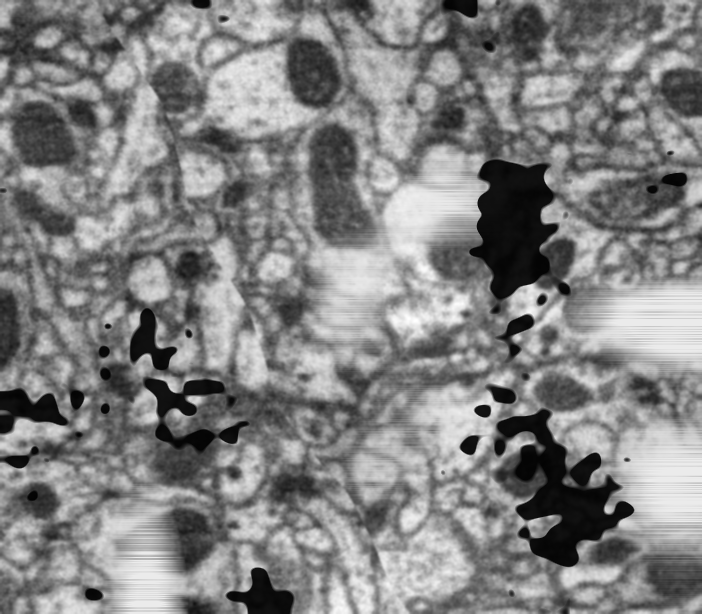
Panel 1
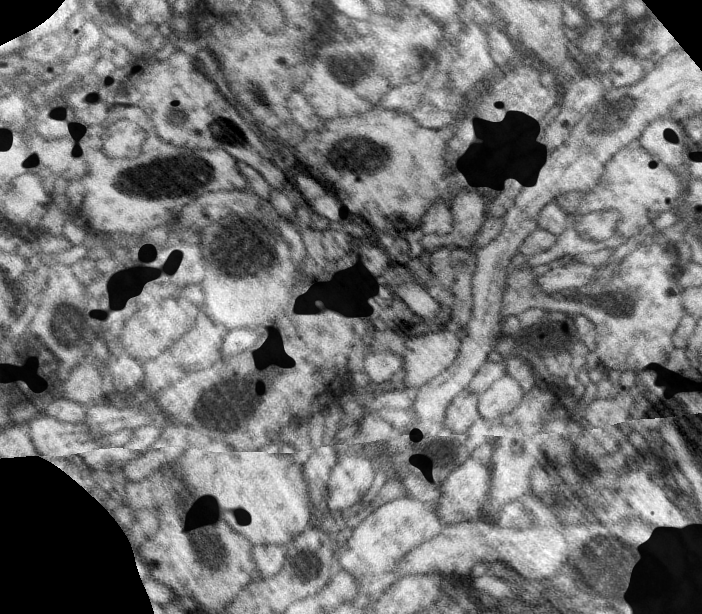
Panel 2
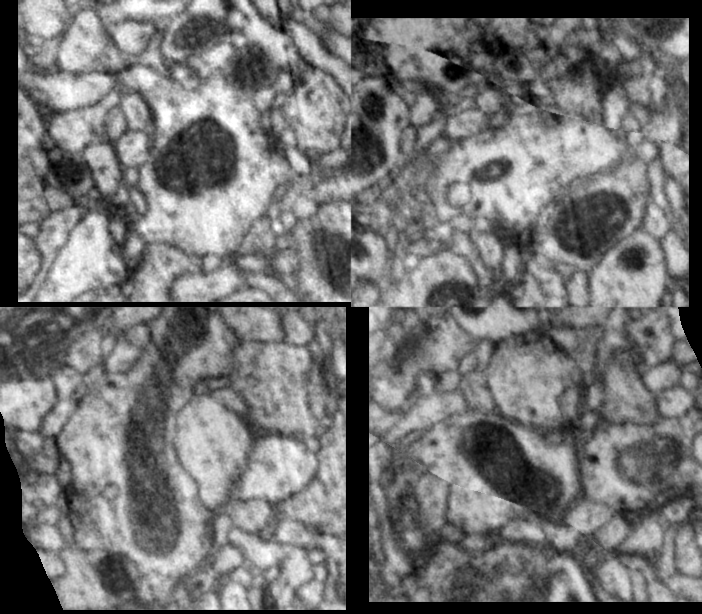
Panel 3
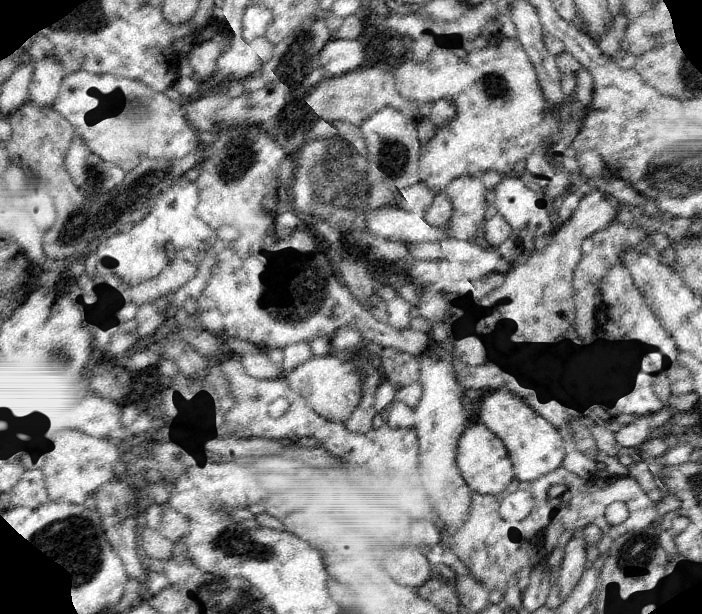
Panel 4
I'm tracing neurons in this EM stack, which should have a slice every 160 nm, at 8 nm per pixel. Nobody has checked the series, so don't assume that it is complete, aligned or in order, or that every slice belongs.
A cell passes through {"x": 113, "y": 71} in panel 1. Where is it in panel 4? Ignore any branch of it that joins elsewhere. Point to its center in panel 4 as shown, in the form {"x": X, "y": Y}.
{"x": 631, "y": 434}

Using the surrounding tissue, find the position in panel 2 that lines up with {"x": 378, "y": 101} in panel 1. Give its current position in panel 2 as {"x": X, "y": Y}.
{"x": 153, "y": 402}

